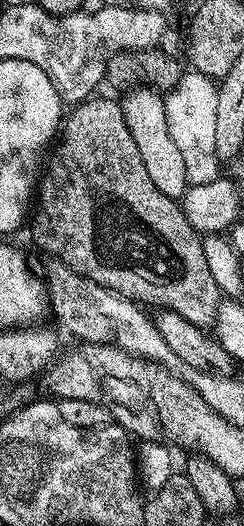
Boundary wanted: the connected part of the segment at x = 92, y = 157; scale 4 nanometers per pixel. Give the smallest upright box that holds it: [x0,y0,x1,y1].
[32,97,224,327]

